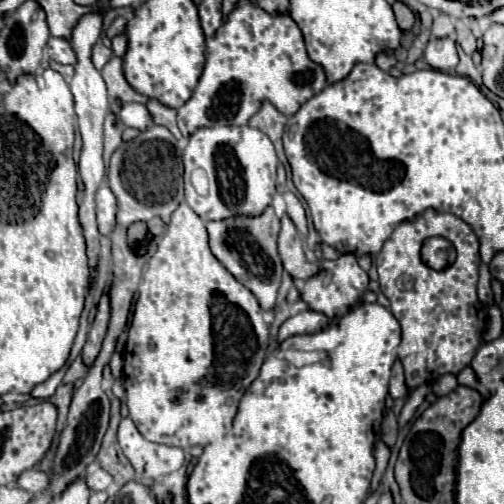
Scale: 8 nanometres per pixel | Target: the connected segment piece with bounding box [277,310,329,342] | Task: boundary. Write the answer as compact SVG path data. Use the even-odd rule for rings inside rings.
M305 310L299 312L295 316L291 316L279 330L277 340L283 342L289 336L295 334L307 334L307 332L317 332L317 330L325 330L325 326L329 326L329 318L323 312L315 312L315 310Z

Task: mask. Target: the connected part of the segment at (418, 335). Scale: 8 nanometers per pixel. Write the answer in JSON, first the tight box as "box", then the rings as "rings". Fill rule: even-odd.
{"box":[377,208,485,394],"rings":[[[427,208],[413,220],[401,222],[377,254],[381,292],[389,298],[393,316],[399,320],[403,330],[397,356],[405,368],[407,394],[443,374],[461,372],[469,366],[473,354],[481,346],[485,316],[477,314],[481,310],[481,302],[477,298],[479,262],[479,242],[471,226],[455,214],[443,214],[433,208]],[[425,236],[443,236],[453,242],[457,258],[449,268],[433,270],[423,264],[419,250]]]}

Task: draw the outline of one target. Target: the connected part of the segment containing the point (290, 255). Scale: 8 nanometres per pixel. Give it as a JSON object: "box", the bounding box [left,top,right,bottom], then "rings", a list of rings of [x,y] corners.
{"box":[279,214,317,278],"rings":[[[287,214],[281,218],[279,256],[283,260],[285,270],[293,278],[309,278],[309,274],[313,274],[313,270],[317,270],[315,266],[311,266],[307,262],[307,258],[303,254],[303,242],[295,230],[295,224],[291,222],[291,218]]]}

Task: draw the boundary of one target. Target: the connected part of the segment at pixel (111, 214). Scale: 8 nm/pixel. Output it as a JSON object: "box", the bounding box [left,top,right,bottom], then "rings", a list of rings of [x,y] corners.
{"box":[95,184,117,234],"rings":[[[103,184],[97,194],[95,194],[95,204],[97,204],[97,224],[101,234],[111,234],[113,222],[115,222],[115,212],[117,212],[117,200],[113,198],[113,192],[109,190],[107,184]]]}

